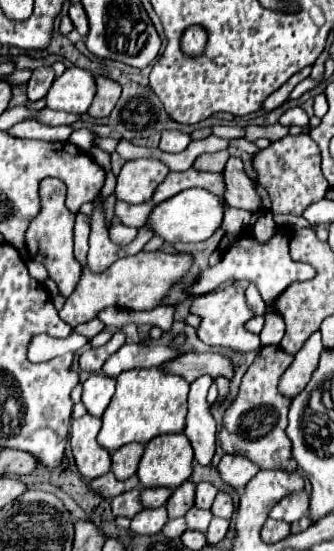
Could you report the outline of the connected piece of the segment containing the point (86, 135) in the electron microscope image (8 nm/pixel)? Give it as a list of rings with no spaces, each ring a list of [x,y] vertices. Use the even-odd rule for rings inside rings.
[[[75,129],[75,133],[69,137],[73,145],[77,145],[81,151],[89,151],[93,147],[93,131],[89,129]]]

